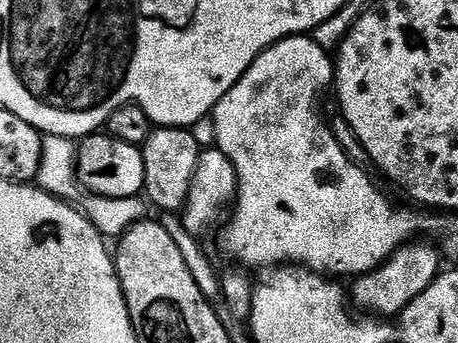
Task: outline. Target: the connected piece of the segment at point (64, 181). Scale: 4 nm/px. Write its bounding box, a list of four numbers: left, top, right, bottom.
[36,134,147,240]

